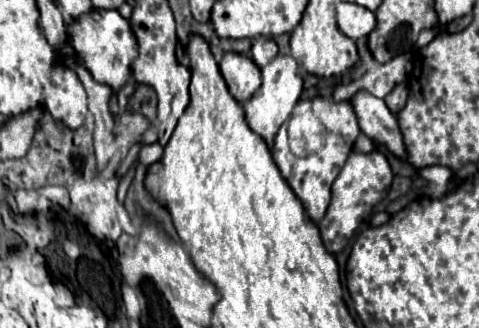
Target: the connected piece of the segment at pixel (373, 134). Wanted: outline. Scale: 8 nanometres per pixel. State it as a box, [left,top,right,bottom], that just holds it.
[352,90,406,160]

